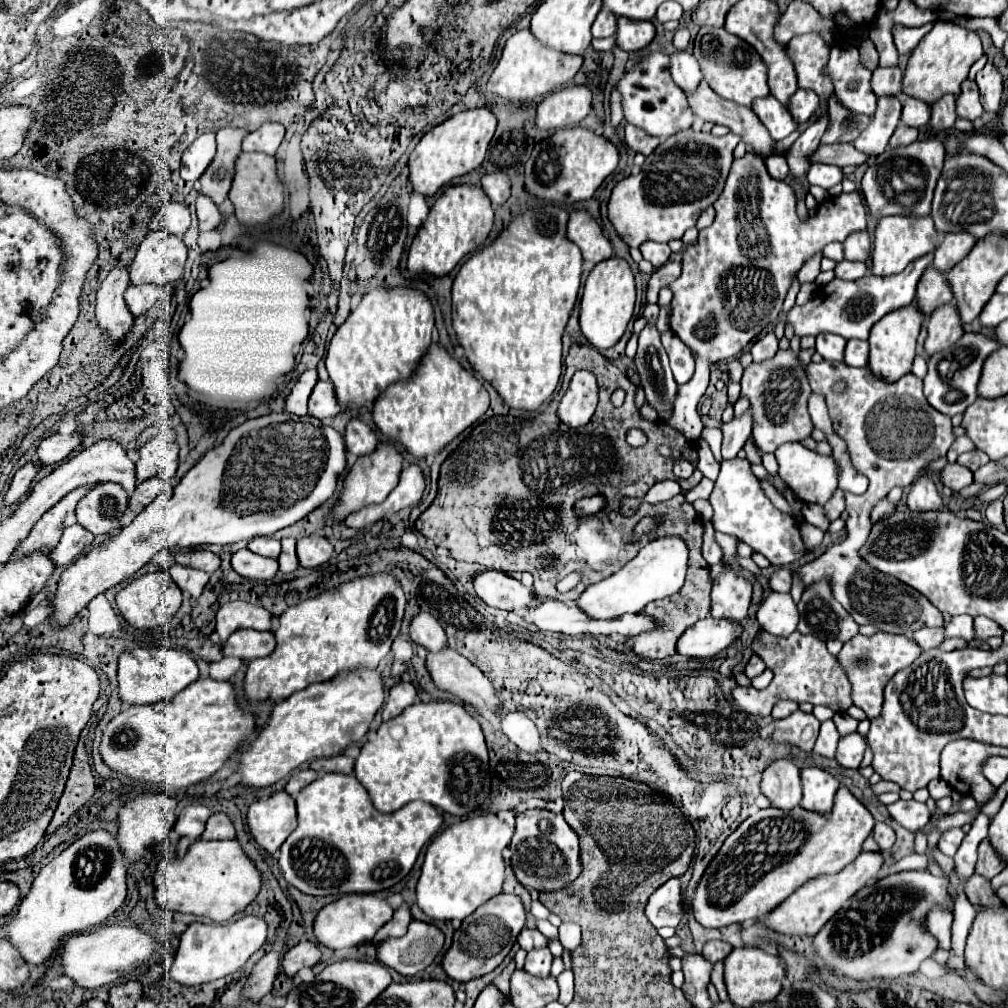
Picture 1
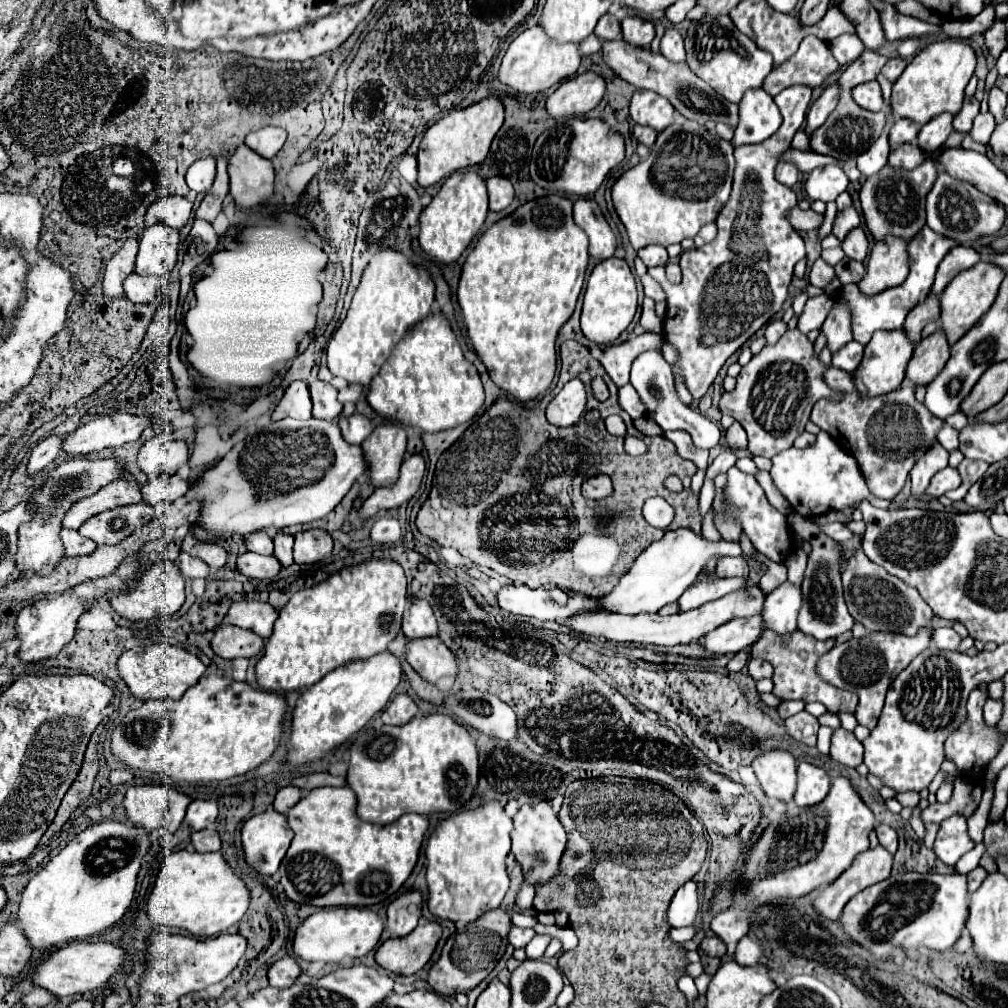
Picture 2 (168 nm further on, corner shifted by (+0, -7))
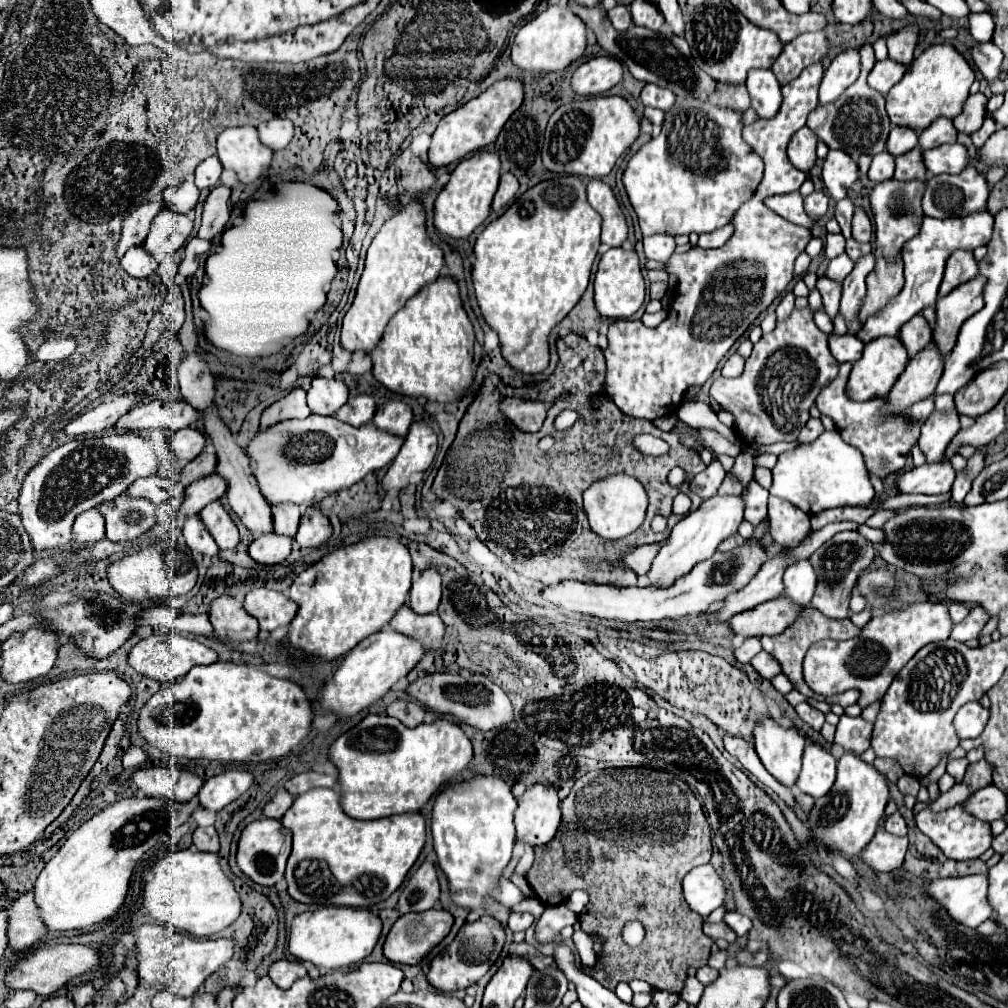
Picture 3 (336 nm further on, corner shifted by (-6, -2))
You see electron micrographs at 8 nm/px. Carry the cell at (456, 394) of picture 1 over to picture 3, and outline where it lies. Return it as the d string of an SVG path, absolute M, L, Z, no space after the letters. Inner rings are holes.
M438 277L432 285L426 285L392 321L388 323L388 329L384 331L384 337L380 339L380 345L372 351L372 363L374 363L374 377L380 381L386 389L392 393L400 393L406 397L424 397L428 401L440 401L440 403L454 403L466 393L474 383L474 329L472 323L462 307L458 285L450 277Z

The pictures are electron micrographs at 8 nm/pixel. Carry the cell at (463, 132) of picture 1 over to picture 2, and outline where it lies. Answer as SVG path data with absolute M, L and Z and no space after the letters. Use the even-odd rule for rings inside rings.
M496 94L486 96L468 108L452 110L444 118L434 122L424 134L418 148L418 184L428 188L456 170L480 164L486 158L492 138L500 130L502 122L504 122L504 104Z

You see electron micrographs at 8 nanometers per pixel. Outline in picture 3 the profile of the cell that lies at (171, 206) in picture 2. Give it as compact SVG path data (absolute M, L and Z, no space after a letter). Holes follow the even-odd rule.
M184 181L182 185L168 187L164 191L164 207L186 215L186 213L190 213L196 207L198 195L200 195L200 191L194 185L194 181Z

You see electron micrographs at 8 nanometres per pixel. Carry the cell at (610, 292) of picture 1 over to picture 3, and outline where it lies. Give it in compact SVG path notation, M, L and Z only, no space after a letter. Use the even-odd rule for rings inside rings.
M622 247L616 249L608 249L600 263L598 263L598 271L594 277L594 303L596 303L596 311L612 321L620 321L620 319L630 319L644 303L646 297L646 283L644 277L640 273L640 263L638 263L638 255L636 251L624 251Z

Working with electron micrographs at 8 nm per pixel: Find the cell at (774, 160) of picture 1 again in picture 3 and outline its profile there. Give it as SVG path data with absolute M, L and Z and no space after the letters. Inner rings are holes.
M802 127L800 131L796 131L788 145L790 163L796 169L808 173L816 161L816 143L818 143L818 139L808 127Z

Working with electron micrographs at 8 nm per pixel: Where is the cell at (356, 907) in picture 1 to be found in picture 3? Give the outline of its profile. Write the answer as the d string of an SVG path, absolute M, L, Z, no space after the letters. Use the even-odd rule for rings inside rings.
M320 907L296 915L290 929L290 953L300 961L310 961L320 969L340 969L368 957L382 933L382 921L368 909Z

